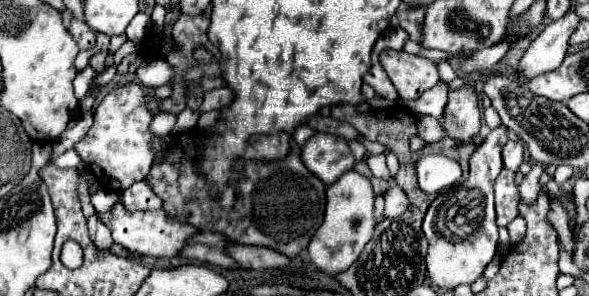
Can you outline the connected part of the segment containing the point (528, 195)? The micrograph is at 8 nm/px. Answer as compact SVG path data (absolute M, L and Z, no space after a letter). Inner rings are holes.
M535 166L529 174L523 176L521 184L519 184L519 192L521 192L521 200L527 204L527 206L533 206L537 202L537 196L543 192L541 184L539 184L539 176L543 174L545 166Z

